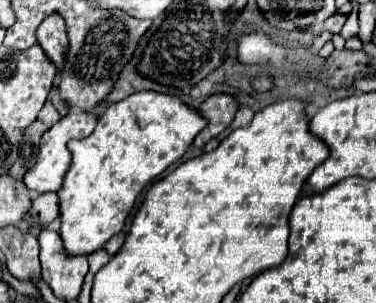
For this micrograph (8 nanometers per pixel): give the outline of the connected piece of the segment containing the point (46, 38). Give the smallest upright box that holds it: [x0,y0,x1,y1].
[36,16,68,70]

